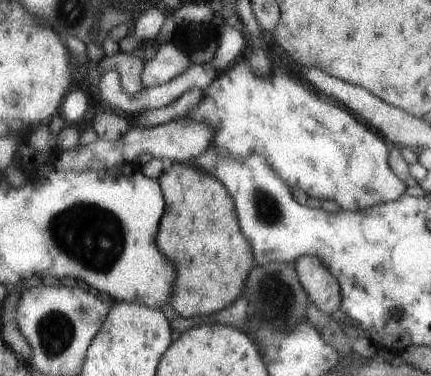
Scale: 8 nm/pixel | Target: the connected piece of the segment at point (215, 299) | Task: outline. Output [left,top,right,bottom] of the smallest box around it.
[159,162,255,318]

